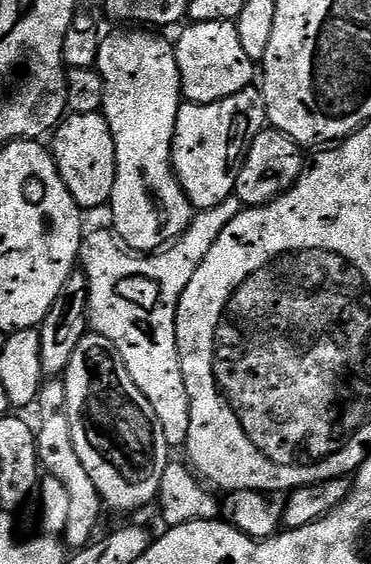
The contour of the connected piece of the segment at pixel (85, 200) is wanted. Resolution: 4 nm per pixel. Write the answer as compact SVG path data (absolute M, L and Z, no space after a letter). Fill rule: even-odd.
M100 113L69 114L55 128L51 136L50 150L56 160L56 168L74 201L81 209L100 207L109 202L116 176L116 146L110 133L110 125Z

